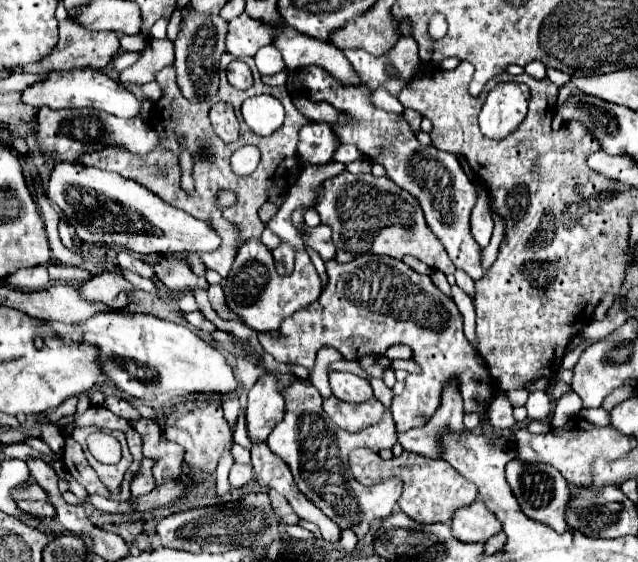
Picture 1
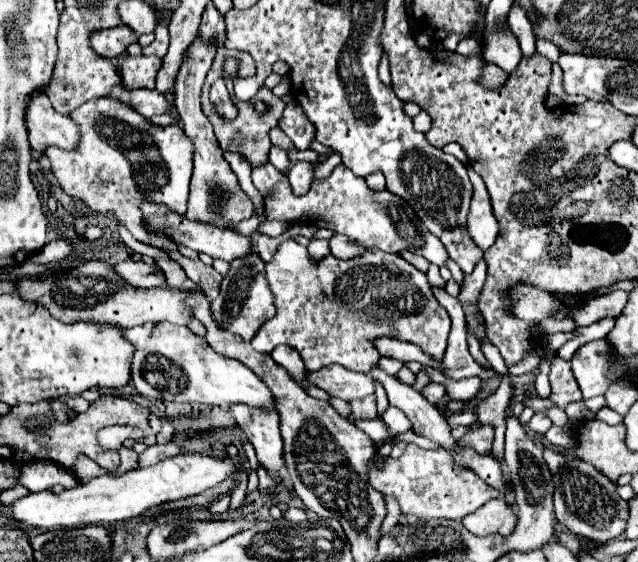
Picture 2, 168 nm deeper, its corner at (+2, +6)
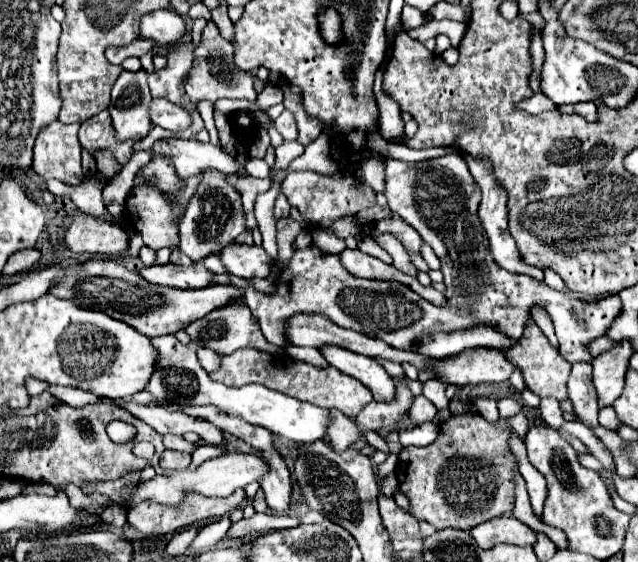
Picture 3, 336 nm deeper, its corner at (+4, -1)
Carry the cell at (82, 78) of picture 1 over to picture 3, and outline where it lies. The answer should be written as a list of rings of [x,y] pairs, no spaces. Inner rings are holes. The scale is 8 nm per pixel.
[[[154,98],[150,102],[150,120],[152,120],[152,124],[162,126],[166,130],[180,132],[190,124],[190,114],[182,106],[176,106],[162,98]]]

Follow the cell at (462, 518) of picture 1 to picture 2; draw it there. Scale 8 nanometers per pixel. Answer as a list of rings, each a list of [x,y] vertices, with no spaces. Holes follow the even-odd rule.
[[[492,499],[482,505],[482,509],[478,509],[476,513],[464,517],[462,523],[474,535],[510,535],[518,523],[518,517],[512,507],[504,503],[504,499]]]

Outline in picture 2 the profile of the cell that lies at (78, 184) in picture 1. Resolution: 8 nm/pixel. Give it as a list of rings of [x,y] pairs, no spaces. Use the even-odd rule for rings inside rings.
[[[142,205],[142,213],[144,213],[144,219],[148,221],[150,229],[164,229],[164,233],[172,233],[174,243],[186,245],[198,253],[206,253],[212,259],[224,259],[224,261],[232,263],[234,259],[248,257],[254,249],[252,239],[234,229],[226,229],[226,231],[212,229],[212,225],[200,225],[198,221],[188,221],[186,217],[176,217],[176,213],[168,213],[168,209],[164,209],[164,205]]]

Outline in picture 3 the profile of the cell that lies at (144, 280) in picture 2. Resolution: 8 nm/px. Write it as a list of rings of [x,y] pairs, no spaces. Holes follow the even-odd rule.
[[[198,262],[194,268],[184,268],[176,264],[164,264],[164,266],[146,266],[138,270],[146,282],[156,286],[170,286],[170,288],[204,288],[210,284],[212,274],[204,268],[202,262]]]

